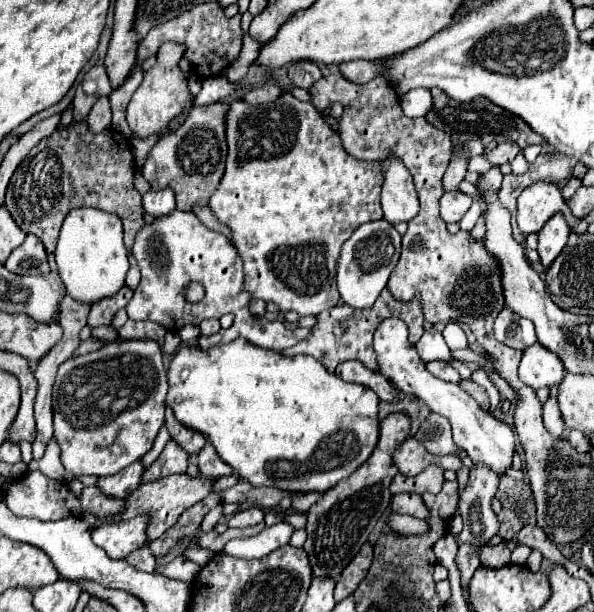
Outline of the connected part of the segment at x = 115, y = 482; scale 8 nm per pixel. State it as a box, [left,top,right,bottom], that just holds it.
[97,461,145,497]

